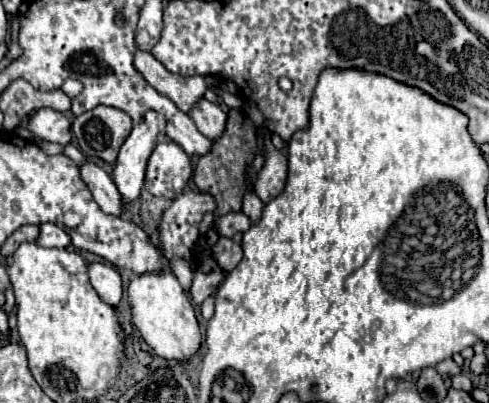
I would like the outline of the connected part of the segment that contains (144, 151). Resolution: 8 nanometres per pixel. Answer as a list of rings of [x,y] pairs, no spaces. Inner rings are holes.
[[[149,110],[143,120],[133,126],[131,134],[119,148],[119,156],[113,164],[113,184],[117,186],[123,204],[131,204],[139,198],[145,180],[145,166],[149,154],[157,144],[159,132],[165,128],[165,118],[155,110]]]

